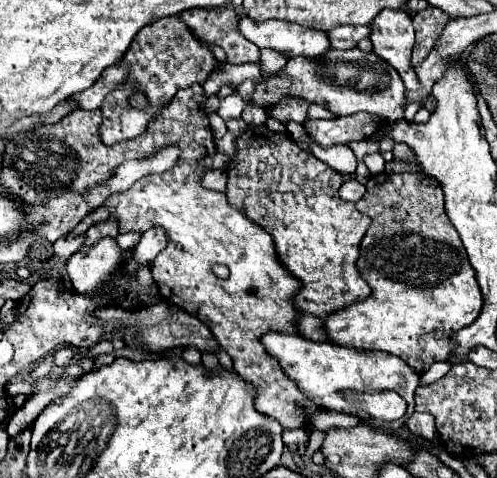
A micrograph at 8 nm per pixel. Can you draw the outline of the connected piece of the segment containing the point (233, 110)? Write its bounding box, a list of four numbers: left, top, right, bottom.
[218,92,244,120]

